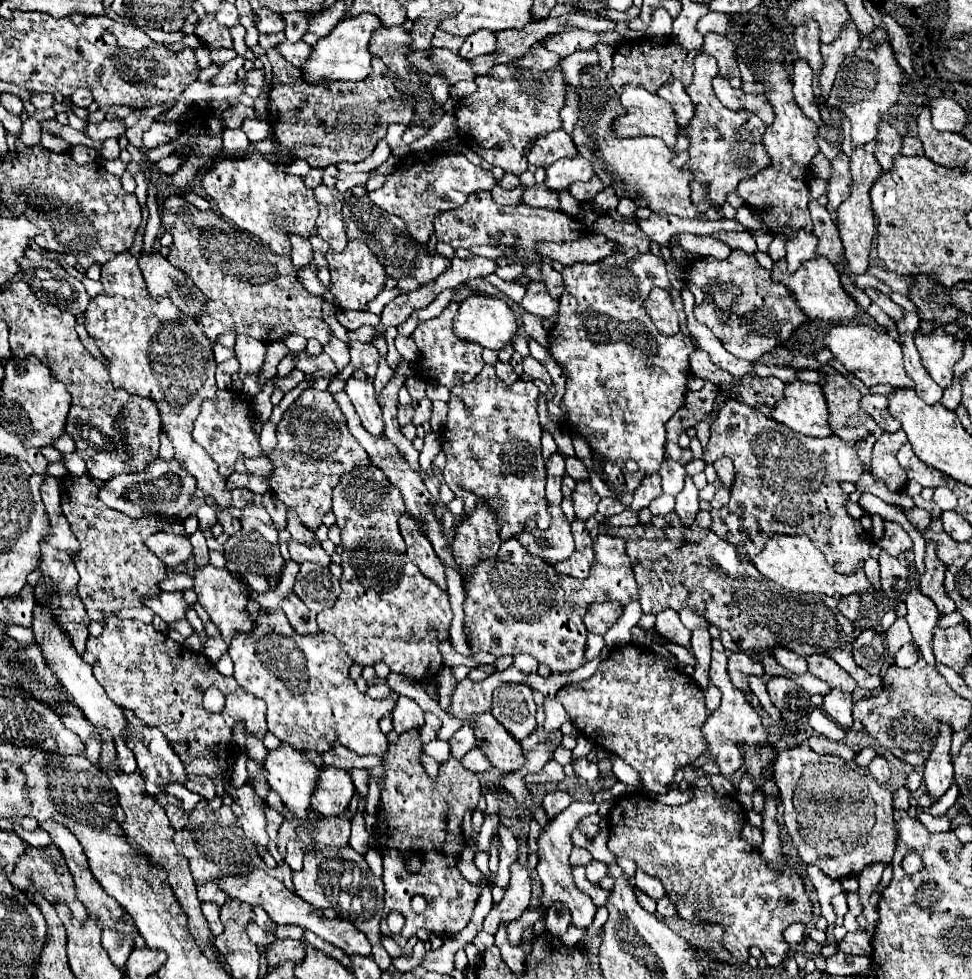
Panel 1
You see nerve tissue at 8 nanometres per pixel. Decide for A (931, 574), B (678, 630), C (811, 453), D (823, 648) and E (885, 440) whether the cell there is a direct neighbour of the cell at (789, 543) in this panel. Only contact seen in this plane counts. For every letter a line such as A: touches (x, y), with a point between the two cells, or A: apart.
A: apart
B: apart
C: touches (814, 546)
D: touches (790, 589)
E: apart

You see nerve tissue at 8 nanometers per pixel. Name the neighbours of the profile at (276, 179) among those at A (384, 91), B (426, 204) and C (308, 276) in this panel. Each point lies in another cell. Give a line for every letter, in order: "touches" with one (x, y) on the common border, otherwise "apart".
A: touches (276, 167)
B: apart
C: apart

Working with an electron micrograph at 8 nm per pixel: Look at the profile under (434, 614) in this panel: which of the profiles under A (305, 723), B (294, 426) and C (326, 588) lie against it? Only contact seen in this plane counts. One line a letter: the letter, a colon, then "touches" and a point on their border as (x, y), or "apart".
A: touches (339, 643)
B: touches (339, 480)
C: touches (336, 601)

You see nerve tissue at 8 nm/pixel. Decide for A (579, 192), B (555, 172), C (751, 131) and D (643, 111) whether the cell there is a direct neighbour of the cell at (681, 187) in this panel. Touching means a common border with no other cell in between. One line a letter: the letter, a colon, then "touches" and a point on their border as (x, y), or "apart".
A: touches (600, 180)
B: touches (590, 162)
C: touches (689, 190)
D: touches (635, 136)

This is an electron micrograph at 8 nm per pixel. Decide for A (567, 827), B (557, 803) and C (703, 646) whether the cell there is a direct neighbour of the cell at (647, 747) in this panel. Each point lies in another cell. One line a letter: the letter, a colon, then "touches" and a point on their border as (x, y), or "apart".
A: apart
B: apart
C: touches (697, 684)

